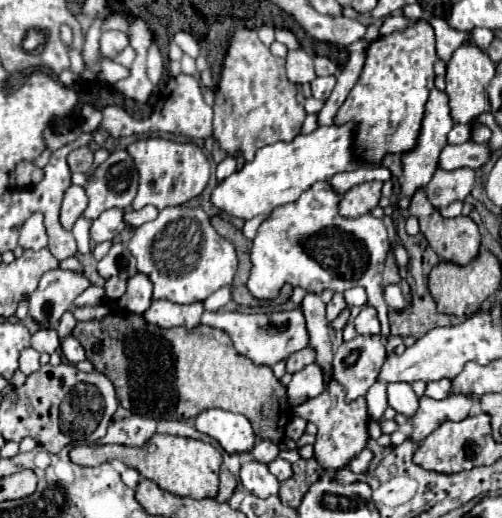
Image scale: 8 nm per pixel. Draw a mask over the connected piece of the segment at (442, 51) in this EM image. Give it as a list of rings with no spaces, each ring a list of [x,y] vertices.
[[[430,17],[430,23],[434,27],[434,33],[436,33],[436,51],[438,51],[438,57],[442,61],[450,61],[450,55],[466,45],[466,43],[472,43],[472,33],[468,31],[454,31],[454,27],[450,27],[444,19],[438,19],[438,17]]]

